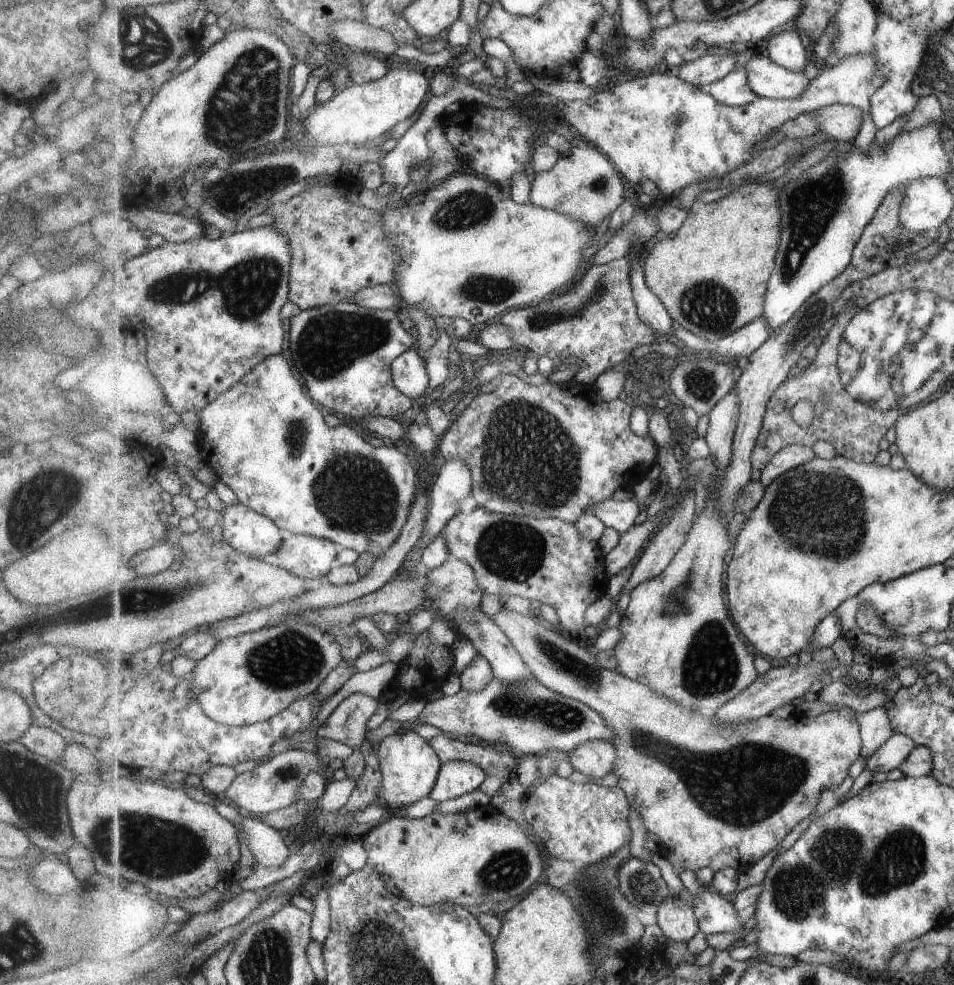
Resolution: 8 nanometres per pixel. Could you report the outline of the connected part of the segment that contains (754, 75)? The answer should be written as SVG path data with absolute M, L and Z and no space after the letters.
M757 55L747 62L747 84L759 97L789 100L799 98L803 92L809 90L812 80L805 72L791 72L788 68L775 64L769 56Z

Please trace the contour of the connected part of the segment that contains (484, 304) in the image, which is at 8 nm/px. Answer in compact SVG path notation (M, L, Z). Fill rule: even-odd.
M463 171L446 181L432 185L413 199L409 198L407 203L401 205L400 208L387 207L381 216L381 224L383 224L385 232L389 233L391 242L403 254L403 260L401 260L401 266L399 266L399 272L397 272L397 282L395 282L395 286L400 288L401 298L403 298L402 307L400 308L406 311L409 306L417 306L417 308L427 310L433 320L441 316L461 318L467 320L474 328L489 325L491 322L498 320L507 311L535 306L535 304L539 304L544 299L552 298L558 293L567 292L569 288L573 288L592 265L591 260L588 261L583 256L583 250L593 244L593 236L595 236L596 229L595 226L589 226L589 224L585 224L585 222L581 222L581 220L577 220L573 216L567 216L567 214L537 208L537 205L533 204L529 206L519 204L512 198L505 196L505 193L501 192L501 188L493 184L491 180L477 178L476 173L472 171Z

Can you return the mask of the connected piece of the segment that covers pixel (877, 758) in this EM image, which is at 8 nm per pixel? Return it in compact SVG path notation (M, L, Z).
M894 732L893 736L867 760L866 769L871 772L871 776L876 772L887 773L895 768L899 769L915 747L917 744L909 736Z

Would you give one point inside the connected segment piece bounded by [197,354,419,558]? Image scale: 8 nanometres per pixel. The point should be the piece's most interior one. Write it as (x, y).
(270, 444)

